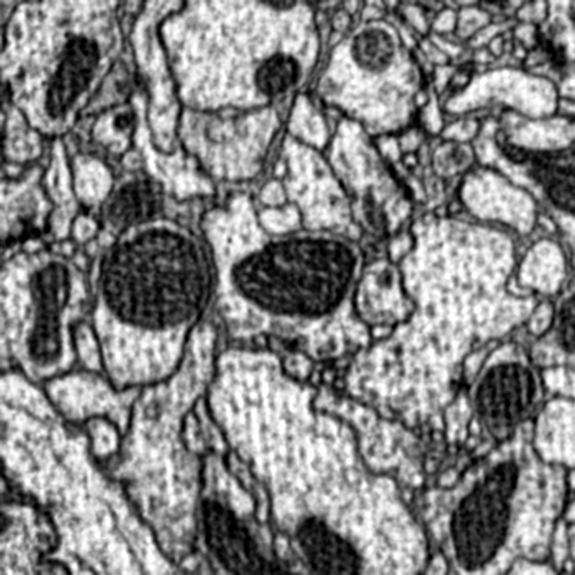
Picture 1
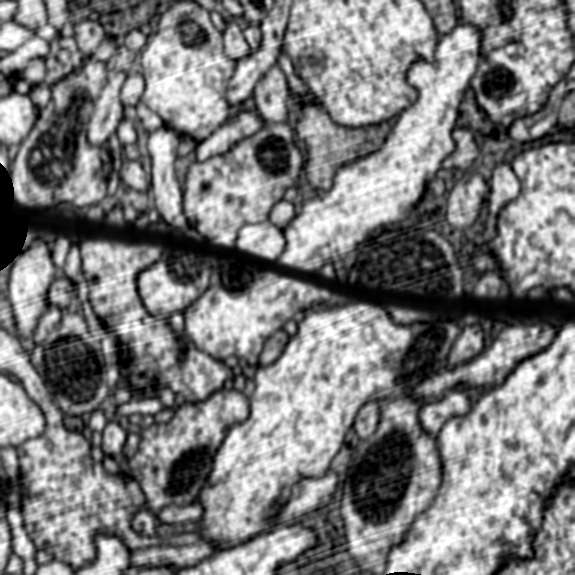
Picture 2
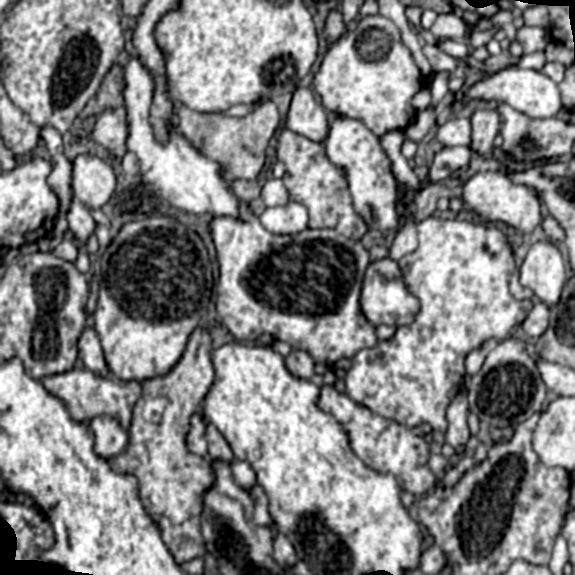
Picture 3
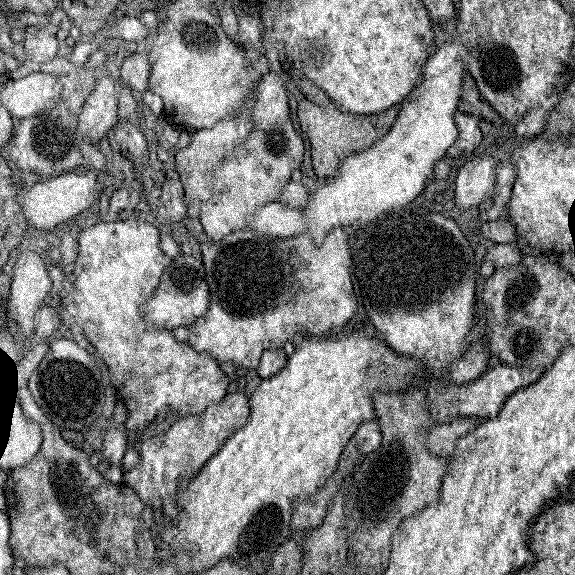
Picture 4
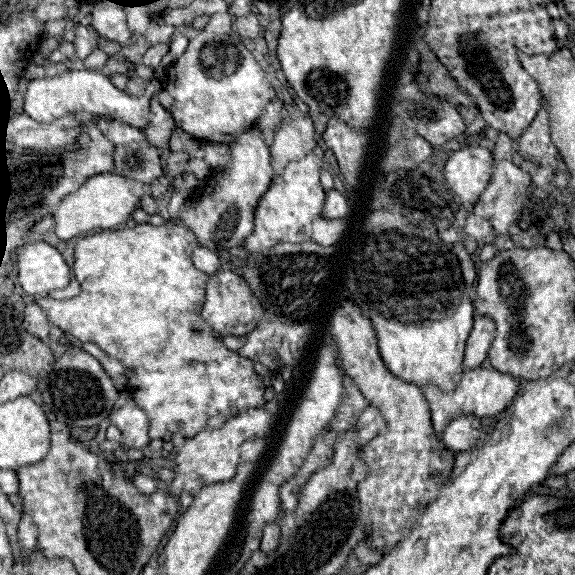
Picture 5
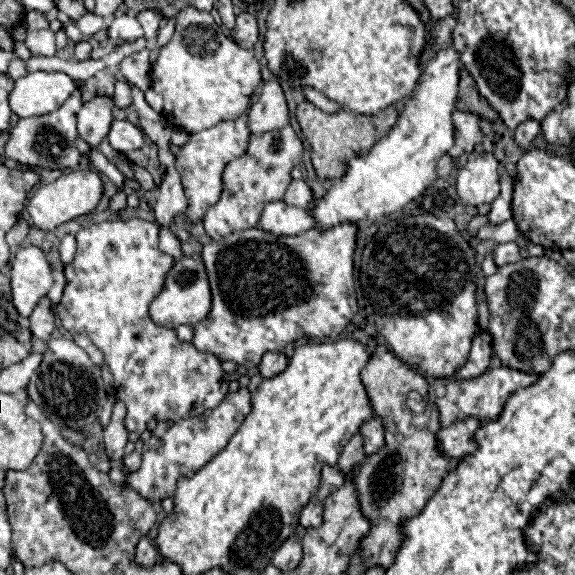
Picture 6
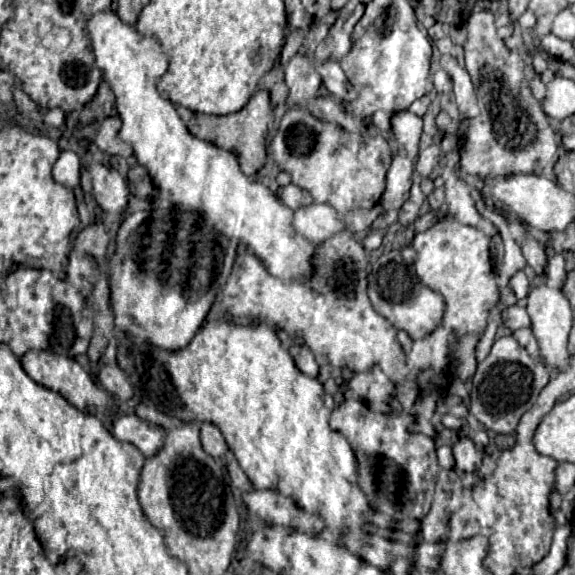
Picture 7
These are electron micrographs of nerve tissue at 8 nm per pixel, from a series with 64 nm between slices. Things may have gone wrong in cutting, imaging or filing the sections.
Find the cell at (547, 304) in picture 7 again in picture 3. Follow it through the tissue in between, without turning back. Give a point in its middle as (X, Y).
(543, 272)

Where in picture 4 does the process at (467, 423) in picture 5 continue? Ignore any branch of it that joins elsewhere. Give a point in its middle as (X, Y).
(442, 439)

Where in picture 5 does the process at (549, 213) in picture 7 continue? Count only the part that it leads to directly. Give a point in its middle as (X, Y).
(104, 203)

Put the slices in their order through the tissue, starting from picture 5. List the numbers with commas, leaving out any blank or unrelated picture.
5, 1, 3, 6, 4, 2, 7

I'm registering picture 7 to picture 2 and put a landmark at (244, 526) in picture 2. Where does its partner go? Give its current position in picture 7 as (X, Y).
(331, 532)

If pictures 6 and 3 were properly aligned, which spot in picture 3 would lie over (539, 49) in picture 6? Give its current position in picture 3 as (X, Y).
(35, 49)

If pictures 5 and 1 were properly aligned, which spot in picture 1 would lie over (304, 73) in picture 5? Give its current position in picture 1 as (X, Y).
(296, 63)

